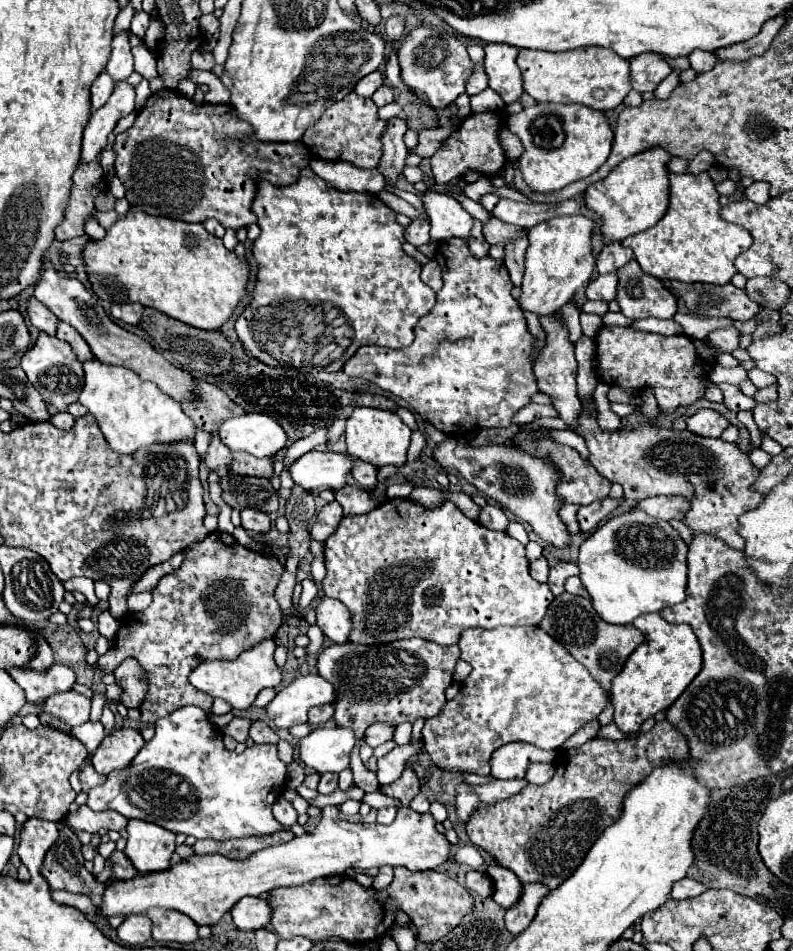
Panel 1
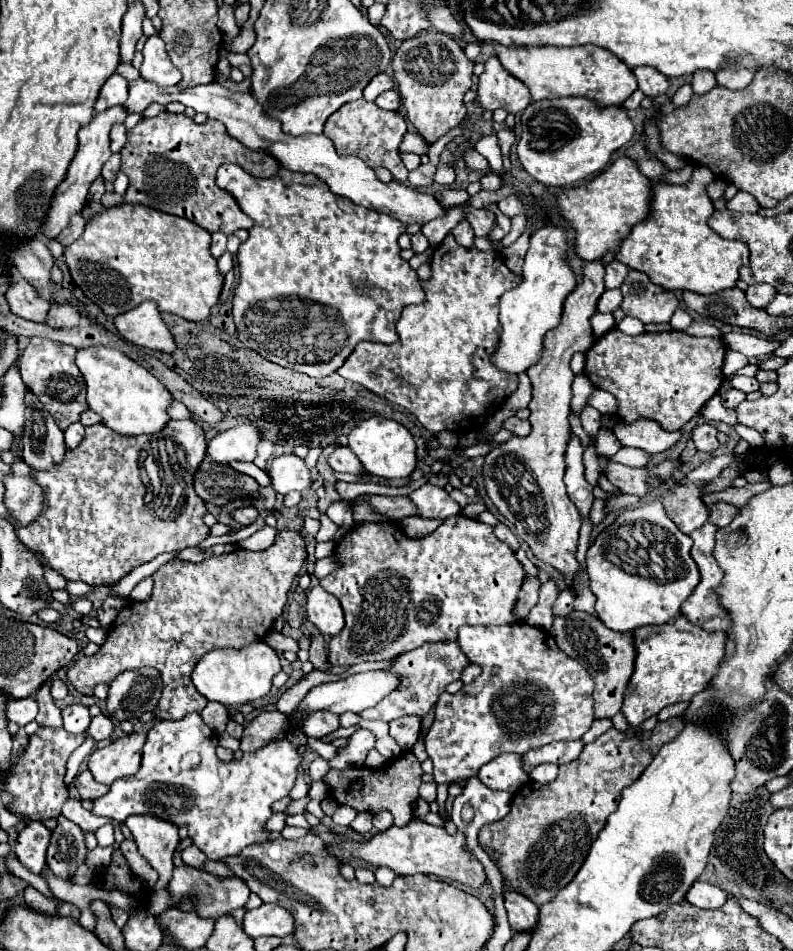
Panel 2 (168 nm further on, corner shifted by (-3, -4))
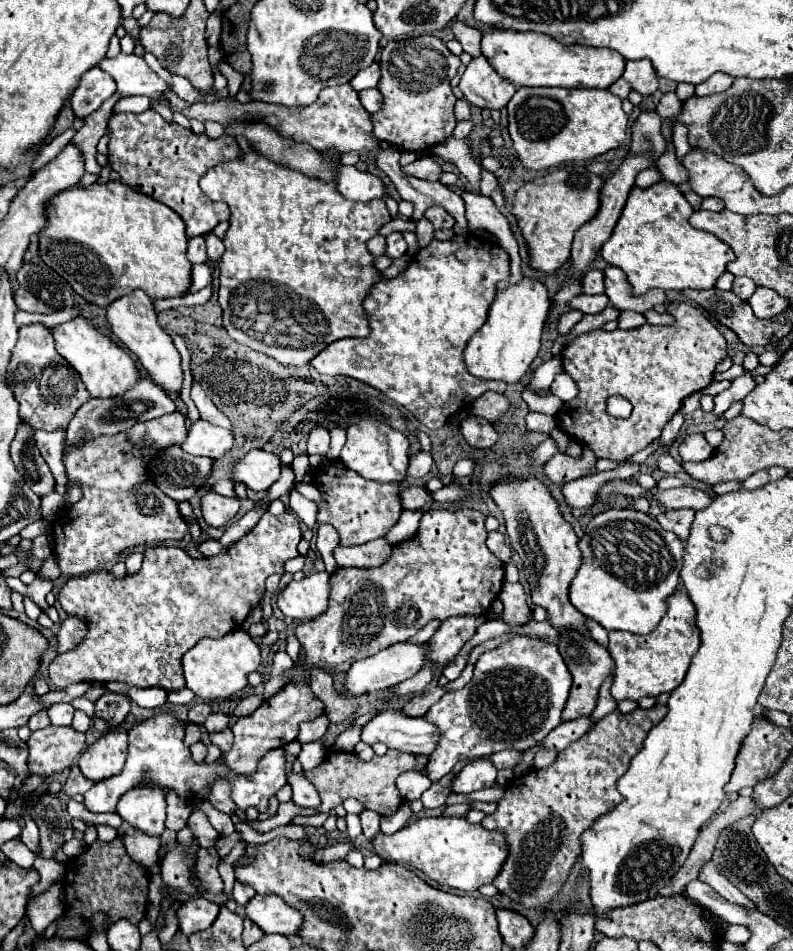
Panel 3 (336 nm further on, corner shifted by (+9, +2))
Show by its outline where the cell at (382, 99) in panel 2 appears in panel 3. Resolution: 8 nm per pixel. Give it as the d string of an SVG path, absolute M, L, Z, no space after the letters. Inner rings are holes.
M369 88L369 90L359 92L359 100L365 106L365 110L369 110L371 114L379 112L383 108L383 96L381 96L381 92L377 88Z

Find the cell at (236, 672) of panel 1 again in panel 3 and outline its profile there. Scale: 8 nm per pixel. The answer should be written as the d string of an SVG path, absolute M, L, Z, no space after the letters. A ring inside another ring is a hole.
M235 630L217 640L203 638L183 656L185 686L205 702L211 702L215 698L227 698L243 690L249 684L247 676L259 666L261 666L261 650L245 630Z

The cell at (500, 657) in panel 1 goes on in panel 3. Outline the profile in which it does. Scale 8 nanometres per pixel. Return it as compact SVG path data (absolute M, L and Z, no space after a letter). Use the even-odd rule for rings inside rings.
M513 634L509 640L499 644L495 650L483 652L475 664L471 682L453 694L445 694L425 714L425 718L439 728L441 736L439 736L437 748L429 756L427 768L425 768L425 774L429 776L431 782L435 783L422 794L423 807L426 809L439 808L446 804L446 800L451 794L450 787L443 787L438 782L453 772L457 762L491 756L501 750L527 750L527 748L535 746L537 742L541 742L555 726L561 724L561 712L569 700L571 686L573 686L571 672L567 670L557 646L549 644L545 640Z

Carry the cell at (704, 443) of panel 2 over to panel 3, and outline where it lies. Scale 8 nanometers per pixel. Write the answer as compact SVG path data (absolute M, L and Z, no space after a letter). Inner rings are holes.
M689 434L681 446L679 446L679 454L683 458L683 462L703 462L713 454L713 448L707 444L703 434Z

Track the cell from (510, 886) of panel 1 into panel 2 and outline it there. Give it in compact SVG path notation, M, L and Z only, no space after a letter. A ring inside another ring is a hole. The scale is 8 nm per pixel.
M507 890L505 892L505 908L507 908L507 916L509 916L509 924L511 930L535 930L537 926L537 918L539 918L539 908L523 898L523 894L517 894L515 890Z

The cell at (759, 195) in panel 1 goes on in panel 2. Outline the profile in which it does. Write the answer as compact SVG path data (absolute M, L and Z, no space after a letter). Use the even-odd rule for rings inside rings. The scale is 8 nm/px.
M739 190L735 194L735 198L731 198L727 202L727 210L733 210L733 212L757 212L759 204L757 204L755 198L751 198L751 194Z

